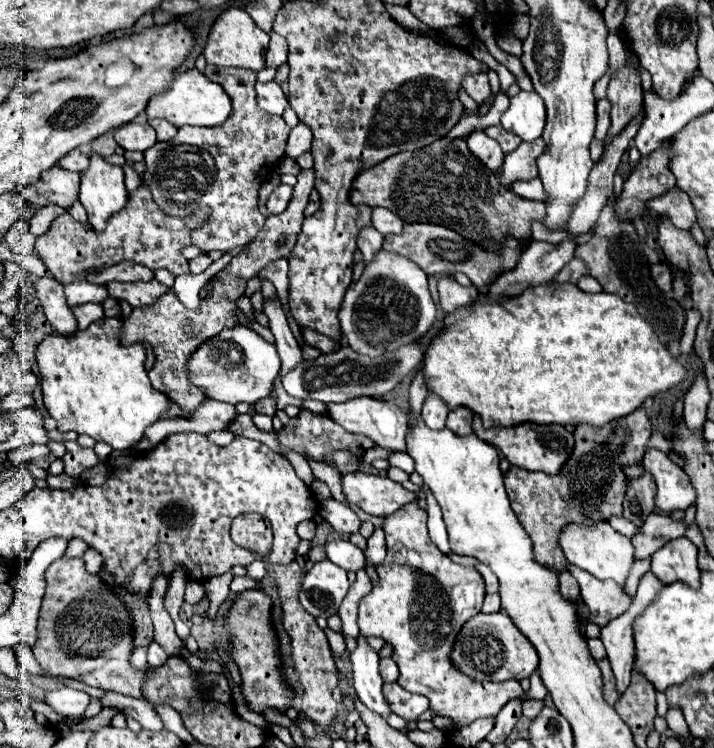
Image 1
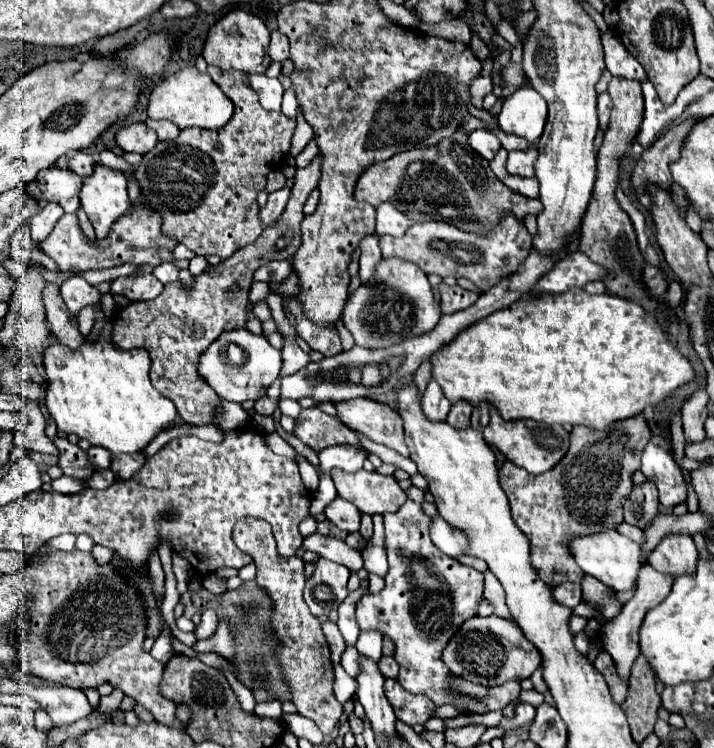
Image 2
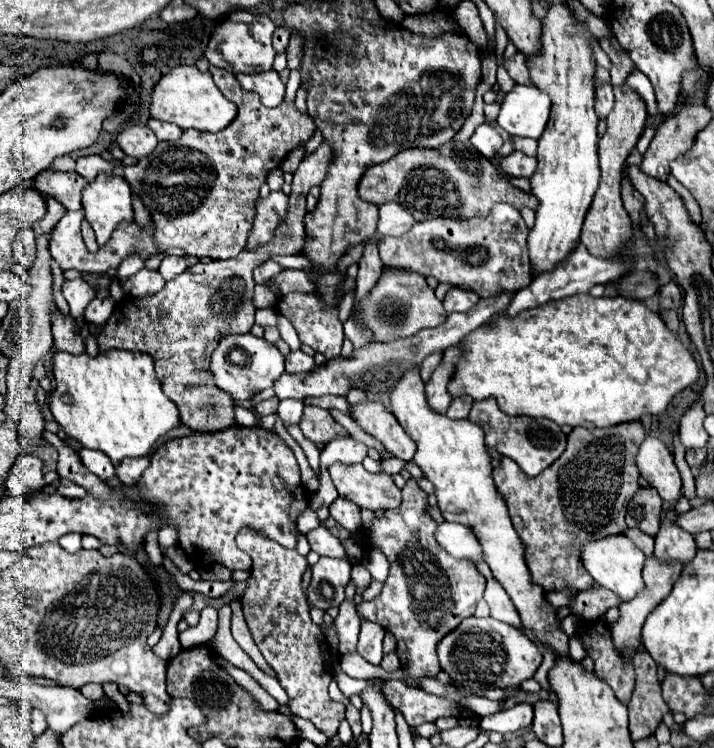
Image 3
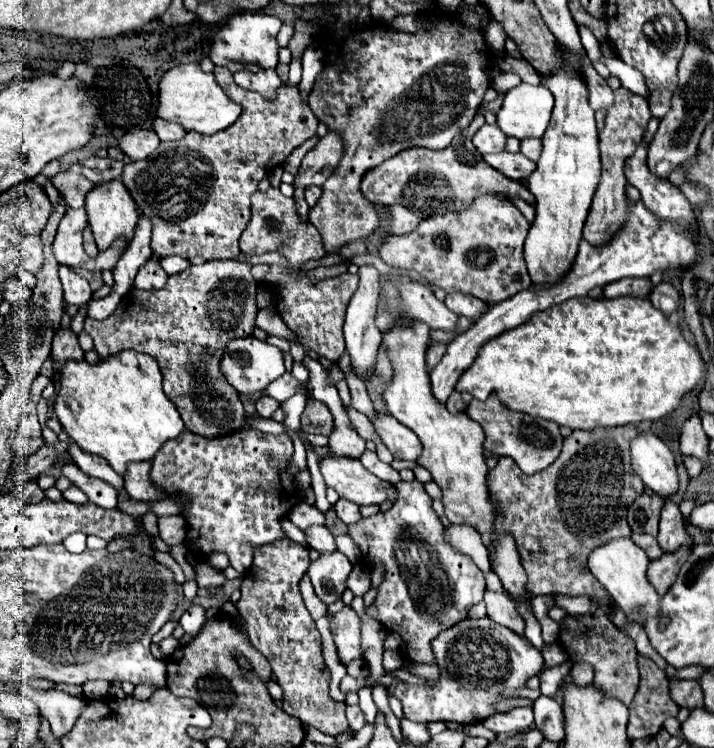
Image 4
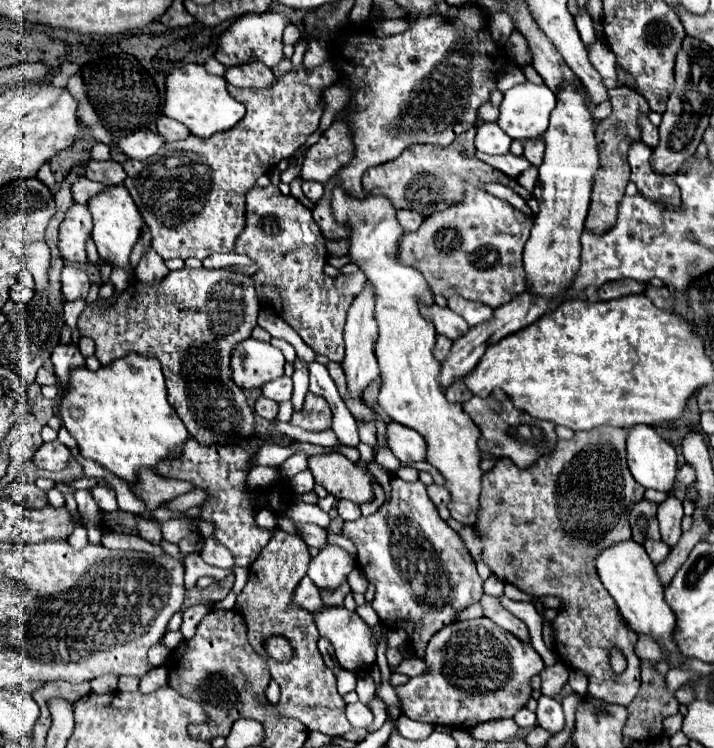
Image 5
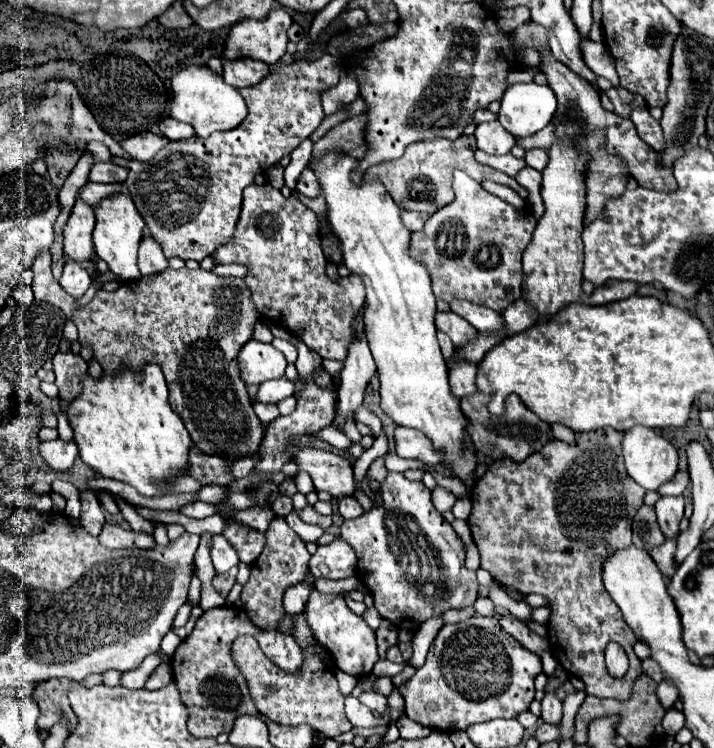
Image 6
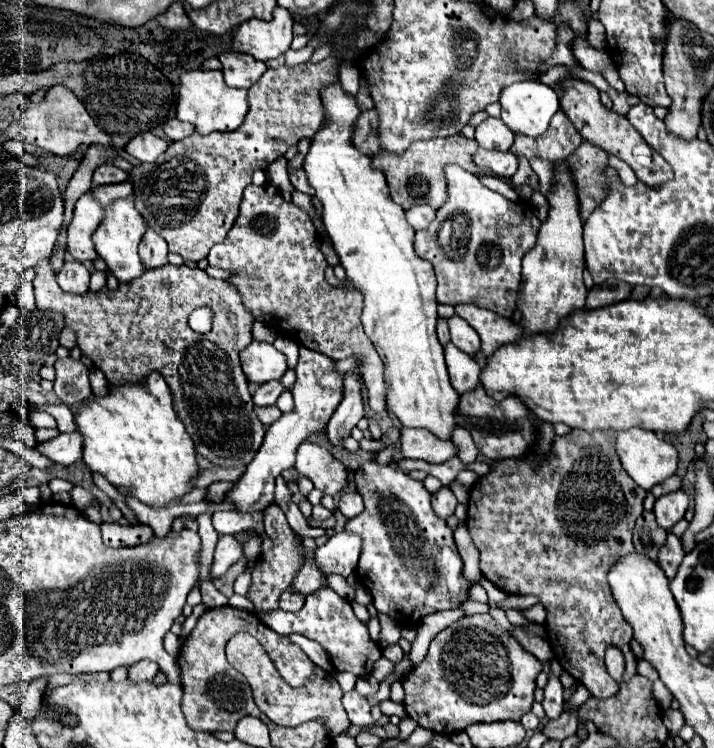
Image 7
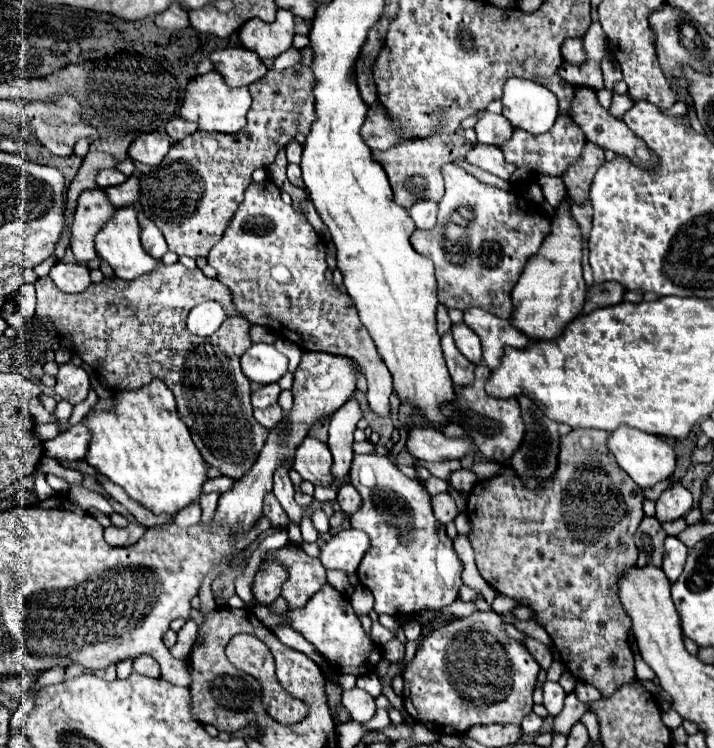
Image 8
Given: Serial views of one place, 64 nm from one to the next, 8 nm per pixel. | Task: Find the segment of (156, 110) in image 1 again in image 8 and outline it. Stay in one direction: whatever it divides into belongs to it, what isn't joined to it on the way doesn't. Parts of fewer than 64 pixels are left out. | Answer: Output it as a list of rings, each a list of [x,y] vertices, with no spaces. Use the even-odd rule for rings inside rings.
[[[208,72],[208,74],[198,74],[194,78],[190,78],[186,90],[184,90],[184,98],[182,98],[182,106],[180,106],[180,118],[196,122],[198,130],[202,132],[240,132],[246,124],[246,114],[250,110],[250,92],[246,86],[240,88],[230,88],[226,86],[224,78],[220,72]]]

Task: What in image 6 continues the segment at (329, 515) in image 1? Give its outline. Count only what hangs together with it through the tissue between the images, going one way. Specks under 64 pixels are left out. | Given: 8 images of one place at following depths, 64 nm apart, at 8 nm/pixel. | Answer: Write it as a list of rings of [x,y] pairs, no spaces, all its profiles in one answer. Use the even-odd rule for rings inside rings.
[[[346,496],[346,498],[338,500],[338,512],[342,514],[342,518],[350,520],[350,518],[358,518],[364,510],[362,510],[362,506],[360,506],[360,502],[356,498]]]

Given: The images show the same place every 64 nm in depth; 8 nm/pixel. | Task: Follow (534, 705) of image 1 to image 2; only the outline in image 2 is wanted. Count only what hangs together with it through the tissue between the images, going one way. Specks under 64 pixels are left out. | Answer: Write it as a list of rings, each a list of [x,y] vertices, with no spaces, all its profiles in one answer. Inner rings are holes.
[[[520,704],[520,706],[516,708],[514,718],[512,718],[512,720],[502,720],[502,724],[506,726],[506,730],[512,730],[512,728],[516,728],[516,726],[522,726],[522,724],[526,724],[526,722],[532,722],[534,716],[536,716],[536,708],[534,708],[532,704]]]

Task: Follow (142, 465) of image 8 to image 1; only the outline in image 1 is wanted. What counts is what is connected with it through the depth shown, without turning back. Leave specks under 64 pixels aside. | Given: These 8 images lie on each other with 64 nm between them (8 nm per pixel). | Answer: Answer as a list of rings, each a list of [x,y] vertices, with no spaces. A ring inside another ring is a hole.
[[[102,318],[98,322],[92,322],[86,330],[74,332],[72,336],[54,332],[36,346],[36,362],[40,370],[44,404],[50,416],[58,422],[60,432],[74,430],[78,434],[92,436],[96,442],[106,442],[114,450],[132,450],[140,442],[146,426],[162,418],[168,408],[168,398],[162,392],[154,390],[148,380],[148,374],[144,370],[144,346],[124,346],[120,342],[120,332],[120,318]]]

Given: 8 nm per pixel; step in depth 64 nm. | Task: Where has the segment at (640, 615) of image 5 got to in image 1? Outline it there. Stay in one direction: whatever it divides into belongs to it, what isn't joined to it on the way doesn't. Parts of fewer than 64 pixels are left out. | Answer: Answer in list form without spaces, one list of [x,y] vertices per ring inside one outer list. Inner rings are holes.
[[[570,522],[560,532],[558,540],[568,562],[590,572],[598,580],[614,580],[616,584],[626,584],[628,572],[634,562],[634,548],[632,548],[632,542],[626,536],[618,534],[608,522],[598,522],[594,526]]]

